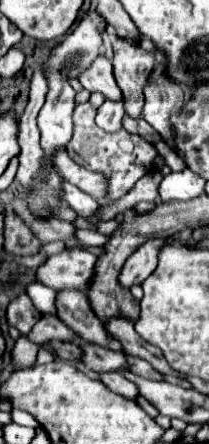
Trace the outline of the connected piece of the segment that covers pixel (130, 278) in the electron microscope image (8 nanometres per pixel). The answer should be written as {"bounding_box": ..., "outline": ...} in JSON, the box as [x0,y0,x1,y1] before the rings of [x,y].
{"bounding_box":[118,238,164,290],"outline":[[[160,238],[156,240],[148,240],[146,244],[142,244],[134,256],[130,256],[124,266],[122,266],[122,272],[118,276],[118,282],[130,290],[132,286],[140,286],[142,280],[146,280],[146,276],[150,276],[156,268],[156,262],[158,262],[158,250],[164,246],[164,242]]]}

